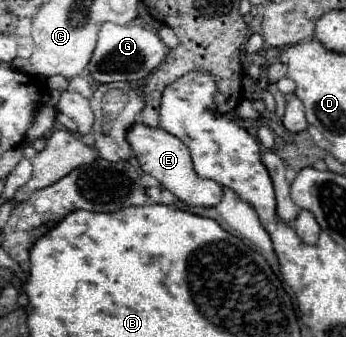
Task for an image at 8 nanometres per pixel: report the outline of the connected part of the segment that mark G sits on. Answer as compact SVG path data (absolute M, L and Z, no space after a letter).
M104 22L100 26L98 44L90 60L90 76L98 84L144 80L164 60L166 52L168 52L166 44L160 40L160 36L154 30L146 30L138 24L118 26L112 22Z

